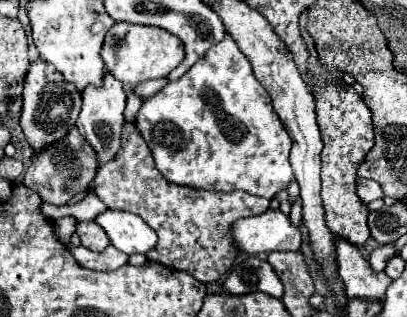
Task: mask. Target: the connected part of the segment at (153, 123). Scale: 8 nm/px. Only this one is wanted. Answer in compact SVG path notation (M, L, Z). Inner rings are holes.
M225 35L219 45L213 45L181 79L167 83L159 93L145 99L135 125L151 149L161 175L177 185L223 193L239 189L249 195L273 199L293 181L293 169L289 163L291 137L283 129L269 93L253 75L251 63L239 51L231 35Z

